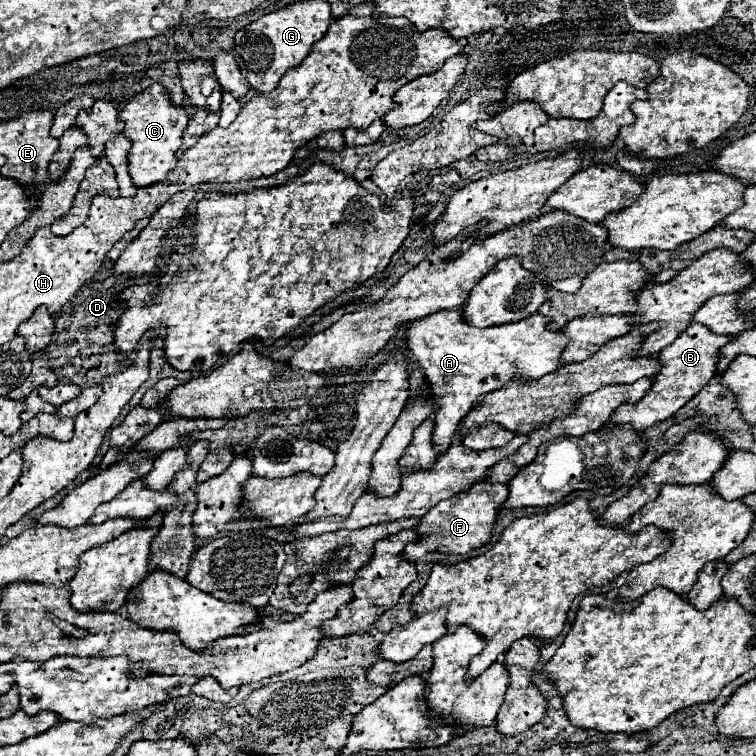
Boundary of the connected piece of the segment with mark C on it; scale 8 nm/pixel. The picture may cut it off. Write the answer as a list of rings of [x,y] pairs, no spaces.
[[[154,82],[144,92],[136,94],[120,112],[120,120],[124,120],[124,134],[132,140],[132,148],[128,154],[128,170],[132,182],[136,186],[146,186],[164,180],[164,176],[176,166],[176,150],[182,146],[182,134],[190,120],[184,106],[176,106],[172,102],[170,92]]]

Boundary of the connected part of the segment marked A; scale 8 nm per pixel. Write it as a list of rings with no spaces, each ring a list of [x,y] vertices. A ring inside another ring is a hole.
[[[464,306],[452,310],[438,310],[430,316],[406,324],[406,344],[432,386],[432,396],[438,402],[434,452],[446,452],[454,440],[458,420],[478,402],[486,392],[502,388],[512,378],[536,380],[554,372],[560,366],[560,352],[568,340],[560,332],[546,328],[546,318],[532,314],[526,320],[512,324],[476,328],[464,320]]]

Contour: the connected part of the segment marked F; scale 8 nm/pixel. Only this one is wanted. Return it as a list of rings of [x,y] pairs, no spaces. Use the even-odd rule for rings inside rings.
[[[484,480],[484,482],[476,482],[474,488],[462,492],[462,494],[442,500],[438,506],[430,508],[430,512],[420,518],[420,524],[416,528],[418,540],[410,542],[404,548],[402,558],[416,562],[426,552],[434,552],[434,550],[466,554],[472,548],[480,548],[482,544],[486,544],[490,540],[492,524],[502,506],[502,500],[506,500],[506,492],[508,492],[506,484],[488,484]]]

